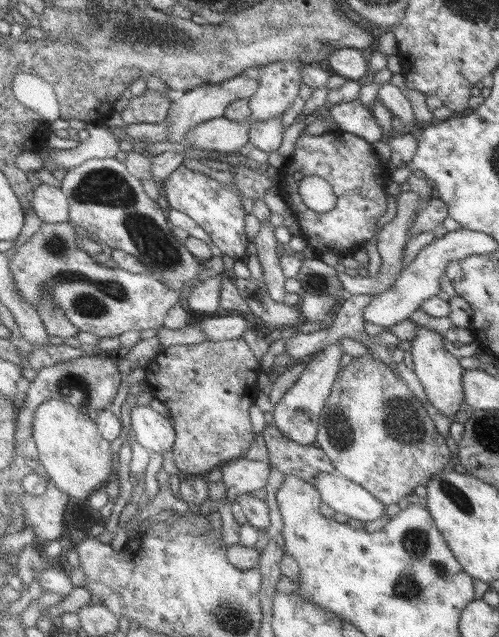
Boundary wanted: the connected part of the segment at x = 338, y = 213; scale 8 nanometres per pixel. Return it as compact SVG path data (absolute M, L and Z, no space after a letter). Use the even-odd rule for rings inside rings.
M305 130L298 139L295 152L279 174L283 179L282 186L277 189L286 203L294 210L307 246L311 246L319 255L326 252L333 252L340 257L351 255L354 250L357 250L369 240L373 240L373 236L379 230L379 220L389 214L387 166L383 166L377 160L375 150L373 150L373 143L361 136L345 133L342 130L324 136L311 136ZM306 176L322 176L334 186L335 192L338 194L338 203L335 209L321 214L305 204L299 187Z

